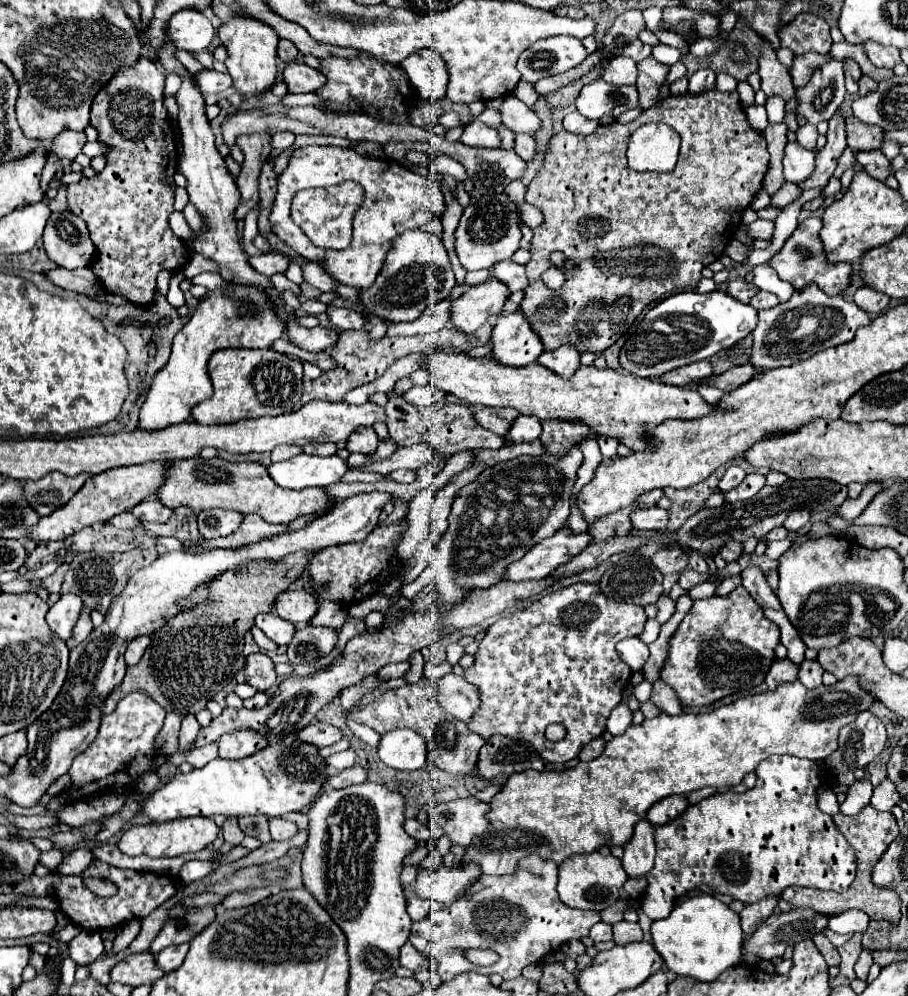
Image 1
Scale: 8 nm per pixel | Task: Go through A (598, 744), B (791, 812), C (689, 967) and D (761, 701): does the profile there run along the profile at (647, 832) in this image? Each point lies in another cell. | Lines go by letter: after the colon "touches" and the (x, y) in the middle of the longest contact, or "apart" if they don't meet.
A: apart
B: touches (655, 851)
C: apart
D: touches (633, 830)

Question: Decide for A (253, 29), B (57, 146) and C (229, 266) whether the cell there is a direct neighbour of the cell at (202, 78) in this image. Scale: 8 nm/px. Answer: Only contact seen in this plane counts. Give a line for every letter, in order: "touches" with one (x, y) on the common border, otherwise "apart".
A: touches (231, 78)
B: apart
C: touches (197, 85)

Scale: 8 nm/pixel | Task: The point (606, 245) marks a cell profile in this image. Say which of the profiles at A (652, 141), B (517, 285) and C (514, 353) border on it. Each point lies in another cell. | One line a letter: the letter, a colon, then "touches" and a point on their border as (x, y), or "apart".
A: touches (654, 171)
B: touches (527, 278)
C: touches (533, 328)

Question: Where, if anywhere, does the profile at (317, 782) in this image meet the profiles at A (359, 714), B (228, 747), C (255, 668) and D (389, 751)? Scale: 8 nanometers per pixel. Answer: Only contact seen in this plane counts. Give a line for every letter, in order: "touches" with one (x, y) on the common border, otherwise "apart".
A: apart
B: touches (243, 757)
C: apart
D: apart

